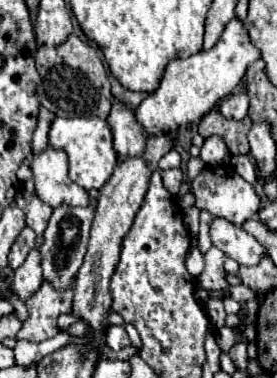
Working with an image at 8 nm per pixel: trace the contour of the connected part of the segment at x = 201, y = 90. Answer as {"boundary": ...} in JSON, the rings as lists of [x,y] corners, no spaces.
{"boundary":[[[233,17],[215,47],[211,47],[209,51],[199,51],[187,59],[173,59],[167,63],[159,89],[143,99],[143,103],[135,109],[135,115],[145,133],[177,131],[181,125],[201,119],[241,83],[249,63],[257,61],[259,57],[261,51],[251,43],[245,25],[237,17]]]}

